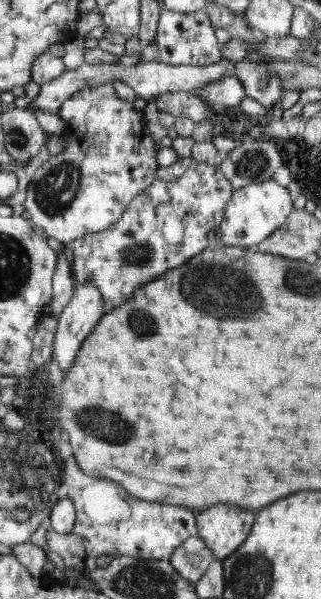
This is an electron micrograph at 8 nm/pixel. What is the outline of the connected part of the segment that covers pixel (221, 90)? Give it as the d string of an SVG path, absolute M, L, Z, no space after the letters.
M235 75L225 76L219 81L197 88L193 92L201 99L208 99L212 103L217 103L220 108L234 107L239 109L241 101L246 97L243 82Z

